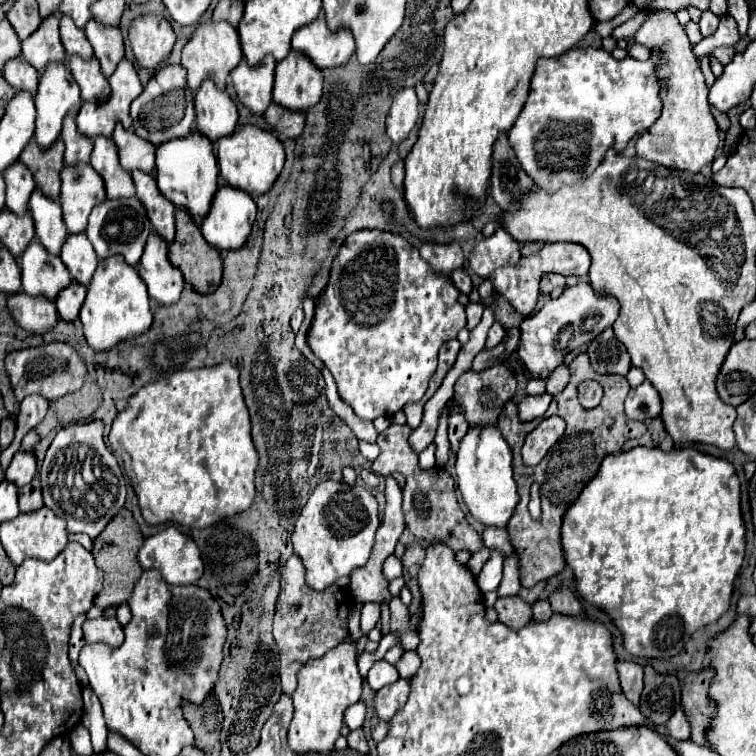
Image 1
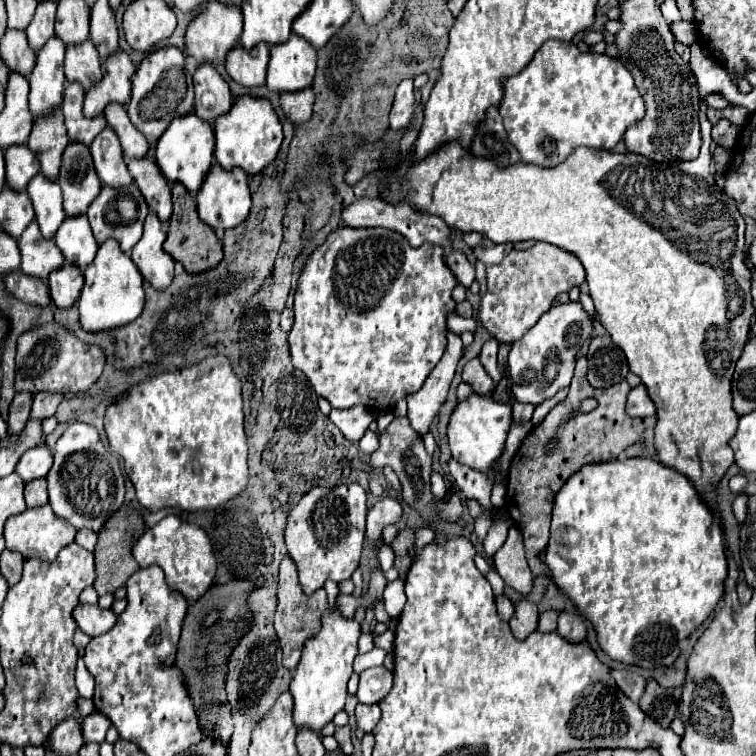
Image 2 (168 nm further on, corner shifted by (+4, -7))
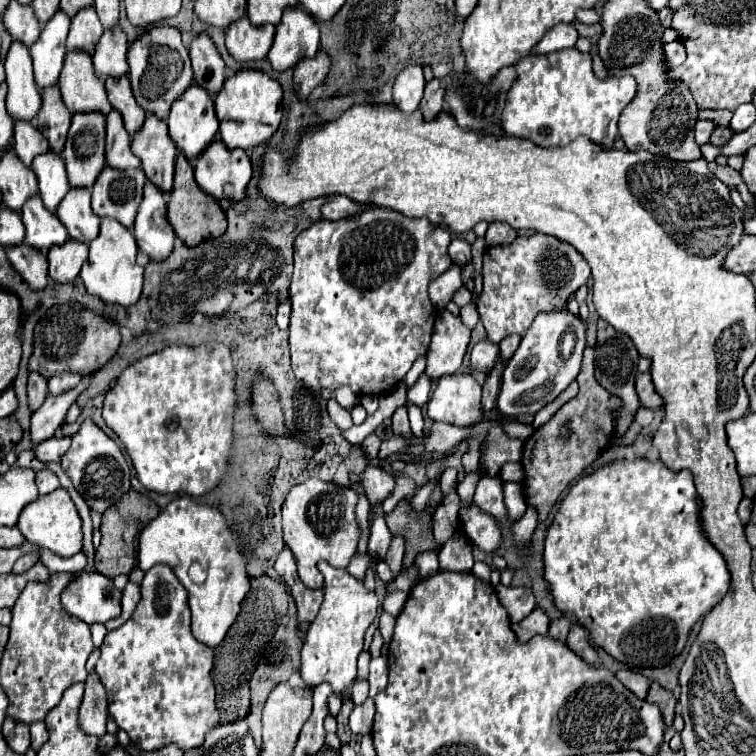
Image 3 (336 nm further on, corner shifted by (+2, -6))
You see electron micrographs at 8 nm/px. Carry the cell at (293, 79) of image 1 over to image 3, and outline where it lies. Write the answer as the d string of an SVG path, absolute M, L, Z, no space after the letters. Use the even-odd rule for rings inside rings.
M292 8L282 16L282 24L276 28L268 60L276 72L286 72L296 68L298 60L314 56L314 52L318 52L318 40L320 32L314 18L306 16L300 8Z

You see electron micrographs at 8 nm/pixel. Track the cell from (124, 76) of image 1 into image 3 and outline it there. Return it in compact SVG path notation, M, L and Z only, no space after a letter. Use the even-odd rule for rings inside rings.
M116 26L114 30L104 32L96 46L96 52L92 56L96 76L102 82L106 78L126 76L128 74L126 54L128 54L128 42L126 42L126 34L122 32L122 28Z

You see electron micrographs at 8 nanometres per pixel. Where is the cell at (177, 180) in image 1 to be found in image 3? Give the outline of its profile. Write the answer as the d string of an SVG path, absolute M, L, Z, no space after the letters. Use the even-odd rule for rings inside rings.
M192 84L184 92L184 96L172 104L172 110L170 110L170 116L166 122L168 122L168 130L170 130L170 138L172 138L174 146L188 160L196 160L214 142L214 138L218 134L218 118L214 112L214 100L206 90L202 90L196 84Z

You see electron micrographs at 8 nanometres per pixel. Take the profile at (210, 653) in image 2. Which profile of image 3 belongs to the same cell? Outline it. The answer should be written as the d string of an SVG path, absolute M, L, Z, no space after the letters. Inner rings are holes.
M256 576L250 578L250 592L242 600L242 610L236 618L236 622L230 626L230 632L226 634L226 640L214 648L214 668L212 668L212 678L216 686L216 704L218 706L236 706L238 714L230 716L230 720L220 720L220 722L236 722L244 720L250 708L250 690L248 690L248 680L250 672L256 666L256 656L258 650L266 646L268 634L276 630L274 618L280 618L286 614L288 608L288 594L286 586L270 576Z

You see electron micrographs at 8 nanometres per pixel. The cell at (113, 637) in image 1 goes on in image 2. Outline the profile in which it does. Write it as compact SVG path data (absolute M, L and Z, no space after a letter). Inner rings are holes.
M78 603L72 611L72 617L76 619L78 627L88 633L90 637L98 637L106 631L112 629L116 623L116 615L112 609L102 609L98 603L88 605L88 603Z

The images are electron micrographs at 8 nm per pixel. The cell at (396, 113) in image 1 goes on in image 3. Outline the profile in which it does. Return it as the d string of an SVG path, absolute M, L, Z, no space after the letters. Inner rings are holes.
M406 66L394 82L394 106L400 112L414 112L422 100L424 92L424 76L422 76L422 66Z

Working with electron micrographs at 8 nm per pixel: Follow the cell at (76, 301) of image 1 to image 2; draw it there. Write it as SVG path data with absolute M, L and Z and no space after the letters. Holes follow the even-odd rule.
M66 263L60 269L54 269L48 275L50 297L58 307L70 307L80 297L80 289L84 285L84 273L78 265Z

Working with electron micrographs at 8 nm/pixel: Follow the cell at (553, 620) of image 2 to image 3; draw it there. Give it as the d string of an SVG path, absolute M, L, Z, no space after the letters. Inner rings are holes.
M562 616L558 620L552 620L550 622L550 630L548 630L548 636L554 638L554 640L560 640L560 642L566 642L566 636L568 636L568 630L572 626L572 620L568 616Z

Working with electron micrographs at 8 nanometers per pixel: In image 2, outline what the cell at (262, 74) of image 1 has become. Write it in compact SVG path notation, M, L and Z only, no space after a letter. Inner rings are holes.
M262 41L260 45L254 45L250 51L242 49L242 45L238 43L226 55L226 71L230 73L230 77L234 81L238 81L246 87L264 85L268 59L270 59L268 43Z

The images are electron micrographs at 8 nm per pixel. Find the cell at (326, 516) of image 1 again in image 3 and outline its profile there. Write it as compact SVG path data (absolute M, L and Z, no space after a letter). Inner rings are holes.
M310 478L290 490L282 506L282 528L284 542L292 550L298 562L298 576L306 588L322 588L324 578L318 570L318 562L326 560L334 568L348 568L352 562L358 542L360 526L354 516L358 504L358 494L354 488L334 486L334 482L324 482L320 478Z

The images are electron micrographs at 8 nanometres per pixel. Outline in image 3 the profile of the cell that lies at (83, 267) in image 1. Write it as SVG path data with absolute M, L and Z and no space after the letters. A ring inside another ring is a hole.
M72 188L62 204L56 208L56 216L62 220L72 240L90 244L90 240L98 236L100 218L94 216L90 208L90 190Z

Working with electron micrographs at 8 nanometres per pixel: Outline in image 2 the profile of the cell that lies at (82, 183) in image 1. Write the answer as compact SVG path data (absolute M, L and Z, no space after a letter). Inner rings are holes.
M68 143L62 155L62 167L58 183L64 193L64 211L66 215L82 215L88 205L96 199L102 189L102 183L96 175L90 149L80 143Z

